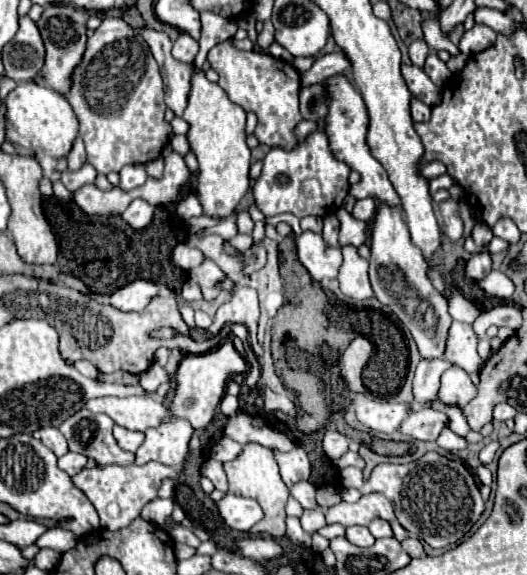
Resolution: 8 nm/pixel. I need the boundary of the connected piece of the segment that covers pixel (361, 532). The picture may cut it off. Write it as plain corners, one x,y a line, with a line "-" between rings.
347,527
345,539
357,547
371,547
375,543
375,537
369,533
367,527

